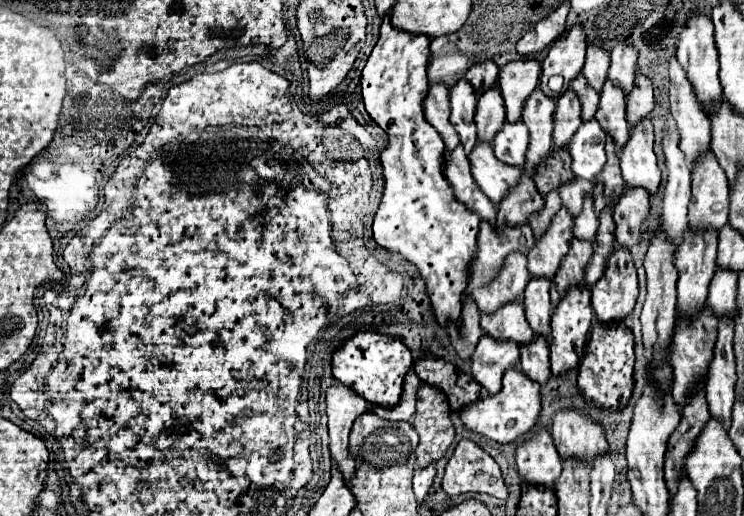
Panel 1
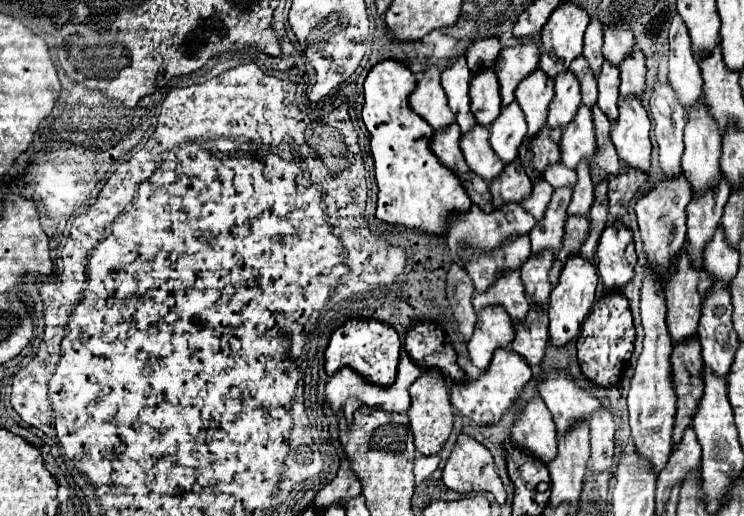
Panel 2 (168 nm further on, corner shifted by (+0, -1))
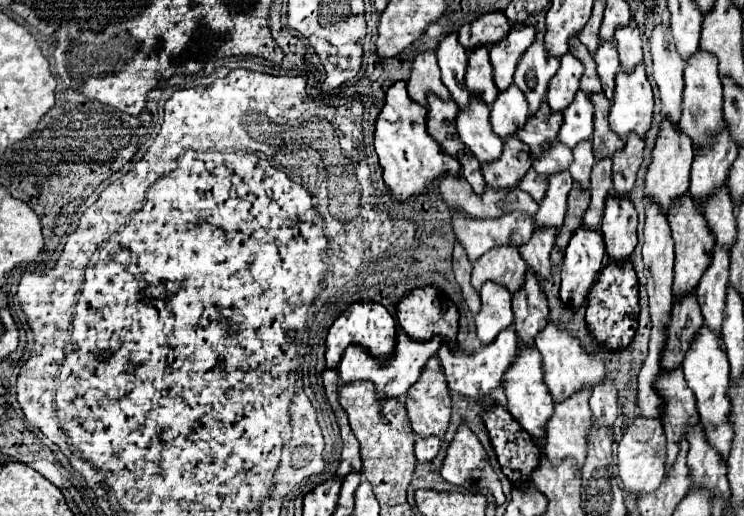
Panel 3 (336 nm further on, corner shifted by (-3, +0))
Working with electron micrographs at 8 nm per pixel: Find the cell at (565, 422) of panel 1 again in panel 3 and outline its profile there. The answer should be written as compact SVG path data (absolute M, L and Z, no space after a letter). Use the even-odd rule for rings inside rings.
M548 321L548 327L544 327L544 331L540 331L540 335L536 335L536 349L542 355L544 383L548 385L548 391L554 397L554 401L564 401L572 393L580 391L584 385L594 387L596 383L600 383L600 379L606 373L606 369L604 369L604 353L600 349L588 353L582 347L580 339L574 337L572 333L568 333L558 323Z

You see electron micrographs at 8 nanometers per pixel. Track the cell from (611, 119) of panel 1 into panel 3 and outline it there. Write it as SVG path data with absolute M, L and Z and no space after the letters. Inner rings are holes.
M602 41L600 47L596 49L596 65L598 65L598 77L602 83L602 91L606 93L608 99L614 97L614 77L620 71L620 59L616 51L614 41Z

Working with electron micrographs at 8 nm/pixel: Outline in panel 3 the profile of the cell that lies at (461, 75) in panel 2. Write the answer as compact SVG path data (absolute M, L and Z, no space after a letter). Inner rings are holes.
M448 33L438 43L436 55L438 55L438 65L442 69L442 81L450 89L452 99L458 103L458 107L466 107L468 99L470 99L468 87L464 83L468 55L466 55L464 47L460 47L458 33Z

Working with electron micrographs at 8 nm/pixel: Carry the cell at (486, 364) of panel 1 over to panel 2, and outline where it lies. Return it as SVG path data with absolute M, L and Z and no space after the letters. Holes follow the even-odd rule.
M489 306L481 310L475 324L475 334L469 340L469 358L471 362L485 372L491 364L495 350L507 348L513 342L515 328L501 306Z

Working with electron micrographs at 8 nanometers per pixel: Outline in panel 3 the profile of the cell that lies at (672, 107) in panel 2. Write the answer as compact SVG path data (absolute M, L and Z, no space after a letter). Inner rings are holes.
M658 23L650 35L650 53L654 61L654 81L660 89L660 99L664 107L664 115L678 123L680 119L680 103L684 91L684 59L676 51L672 31L668 25Z

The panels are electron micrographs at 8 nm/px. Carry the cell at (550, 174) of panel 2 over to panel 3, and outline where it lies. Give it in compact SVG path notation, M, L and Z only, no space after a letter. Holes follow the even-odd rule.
M554 139L552 141L552 147L546 147L540 153L540 159L534 159L532 161L532 167L538 173L552 175L552 173L558 173L558 171L568 169L570 163L572 163L572 151L568 147L564 147L558 139Z

